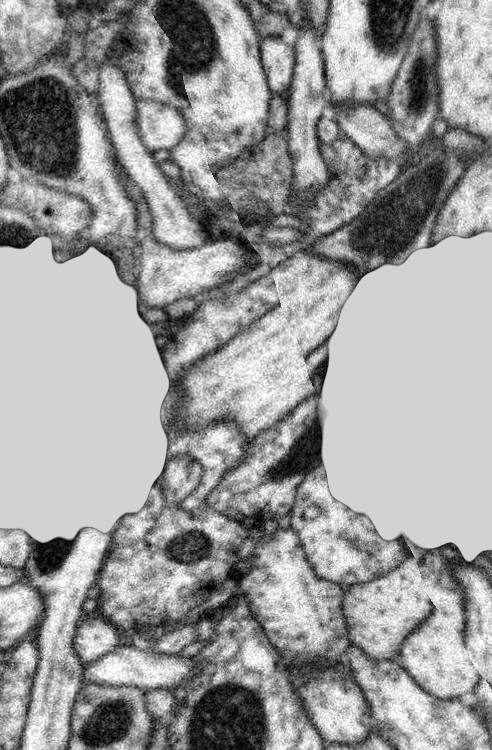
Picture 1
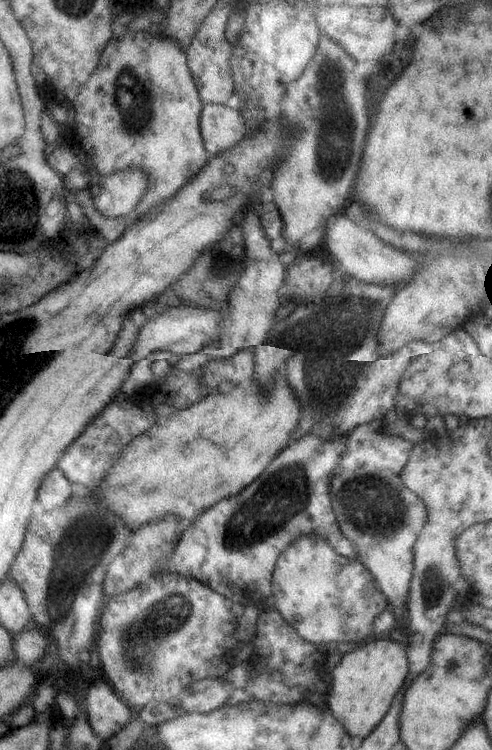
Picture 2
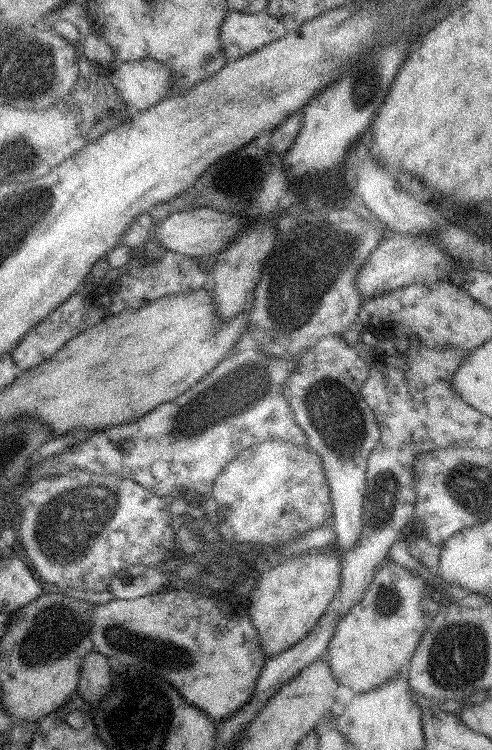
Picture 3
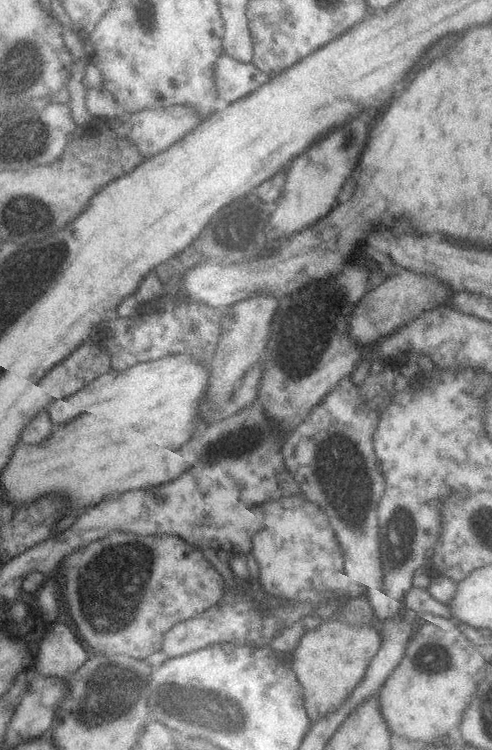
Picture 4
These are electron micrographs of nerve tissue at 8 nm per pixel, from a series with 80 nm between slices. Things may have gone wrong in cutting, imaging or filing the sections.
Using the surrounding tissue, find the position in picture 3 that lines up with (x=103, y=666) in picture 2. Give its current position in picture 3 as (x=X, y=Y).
(x=22, y=542)

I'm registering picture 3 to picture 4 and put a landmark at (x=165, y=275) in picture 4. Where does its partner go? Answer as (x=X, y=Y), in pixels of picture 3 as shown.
(x=156, y=223)

